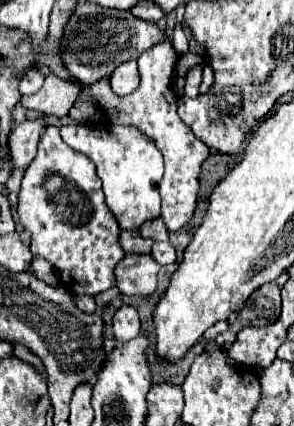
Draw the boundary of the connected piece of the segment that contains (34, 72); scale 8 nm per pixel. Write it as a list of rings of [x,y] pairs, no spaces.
[[[30,69],[24,73],[22,81],[20,81],[20,93],[22,95],[32,95],[36,93],[44,83],[44,75],[38,69]]]

